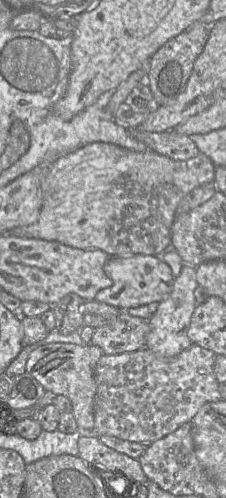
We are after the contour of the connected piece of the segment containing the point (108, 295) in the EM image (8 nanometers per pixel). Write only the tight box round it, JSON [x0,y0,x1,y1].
[94,255,174,311]

